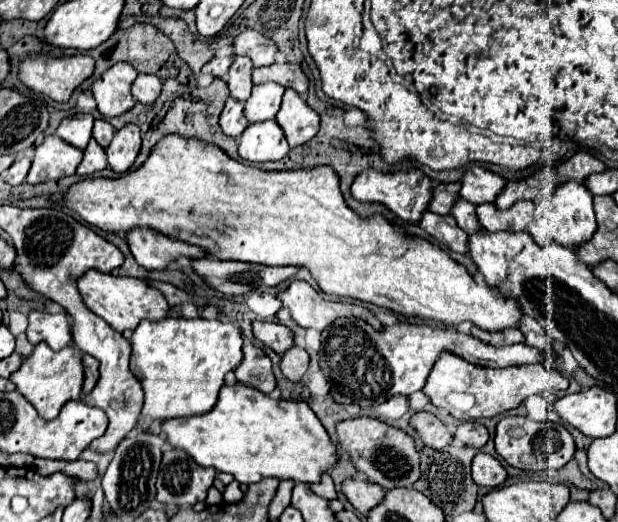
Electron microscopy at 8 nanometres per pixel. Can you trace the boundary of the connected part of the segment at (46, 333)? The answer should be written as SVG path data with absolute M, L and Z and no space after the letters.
M30 312L28 314L28 340L32 344L46 342L52 350L62 350L72 344L72 322L66 312L48 314L48 312Z

